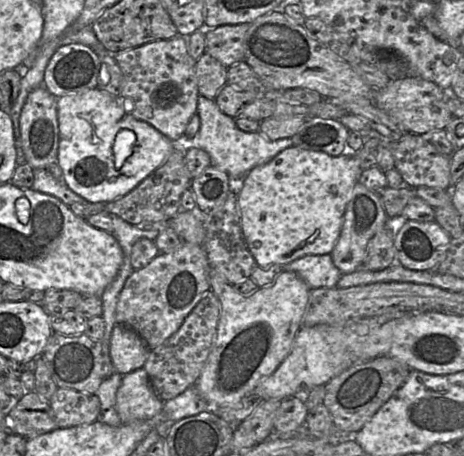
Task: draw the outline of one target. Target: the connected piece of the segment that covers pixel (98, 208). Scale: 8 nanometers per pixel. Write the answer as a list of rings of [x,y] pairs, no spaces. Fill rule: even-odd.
[[[47,168],[34,169],[32,189],[55,196],[68,206],[73,203],[80,203],[95,212],[95,214],[105,211],[105,204],[107,204],[87,201],[73,192],[65,183],[58,181]]]

